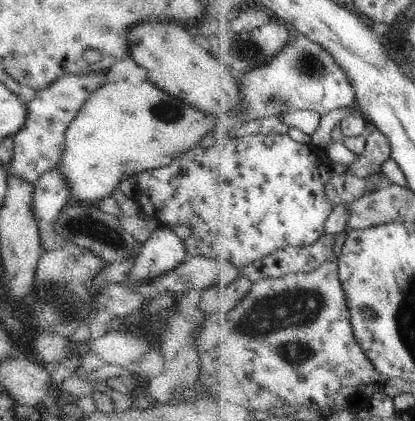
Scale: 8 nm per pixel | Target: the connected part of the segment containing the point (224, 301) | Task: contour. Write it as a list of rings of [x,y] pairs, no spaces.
[[[242,275],[227,287],[209,287],[201,296],[199,308],[206,315],[227,315],[232,312],[250,293],[255,282]]]

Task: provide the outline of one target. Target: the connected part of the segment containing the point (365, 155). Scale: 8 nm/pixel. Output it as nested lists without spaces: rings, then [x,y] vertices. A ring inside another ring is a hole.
[[[379,130],[370,134],[367,139],[366,150],[358,154],[347,170],[352,175],[364,179],[374,173],[382,173],[386,160],[393,158],[393,146],[387,134]]]

